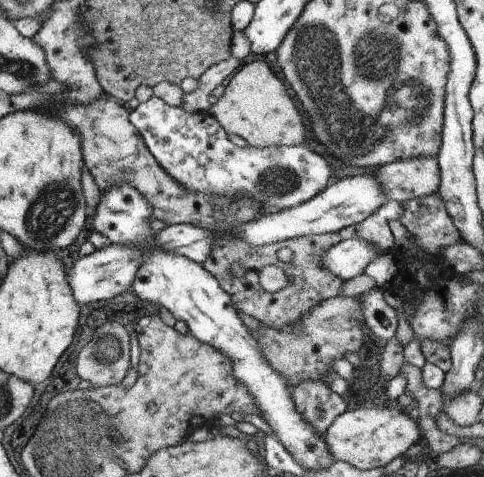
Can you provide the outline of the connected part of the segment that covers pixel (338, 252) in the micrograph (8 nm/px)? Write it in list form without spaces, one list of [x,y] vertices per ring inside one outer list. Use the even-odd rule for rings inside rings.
[[[360,238],[340,241],[336,246],[328,248],[322,256],[322,266],[330,270],[340,280],[348,280],[363,274],[372,261],[380,257],[376,248]]]

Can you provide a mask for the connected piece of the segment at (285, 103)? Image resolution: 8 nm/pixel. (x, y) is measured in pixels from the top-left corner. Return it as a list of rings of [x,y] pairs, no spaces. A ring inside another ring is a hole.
[[[263,59],[244,63],[235,72],[224,94],[210,105],[208,113],[227,132],[242,136],[248,145],[264,148],[271,146],[294,146],[306,142],[305,124],[286,86],[274,74]]]

